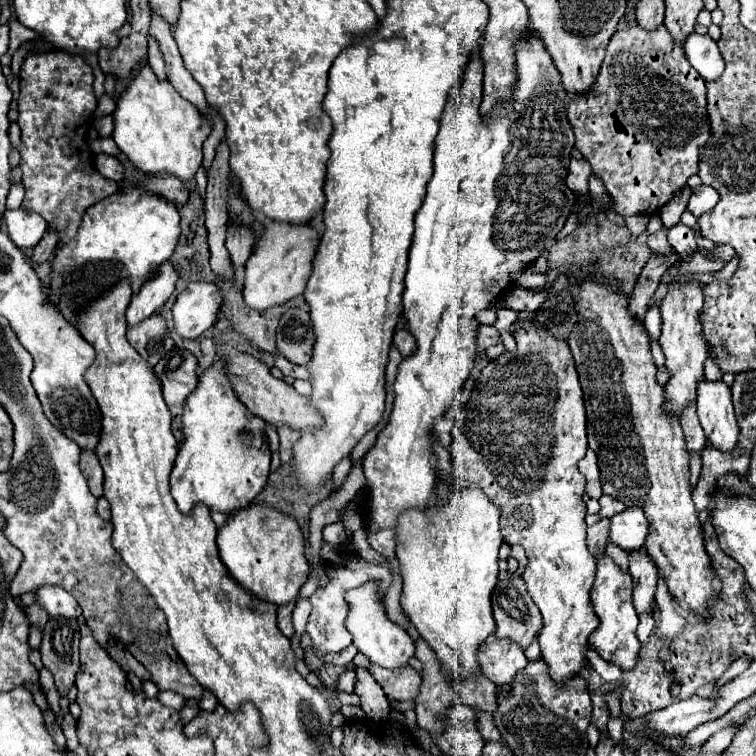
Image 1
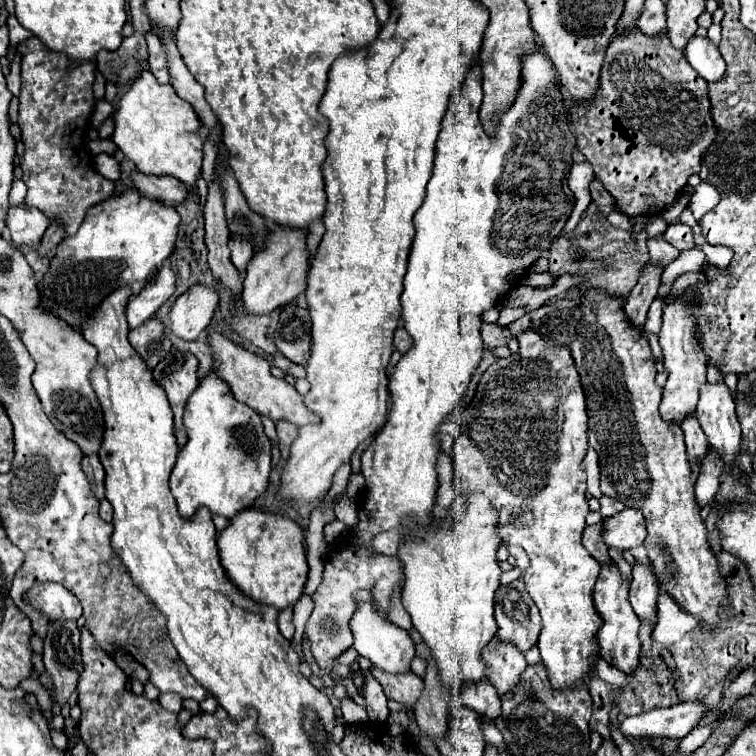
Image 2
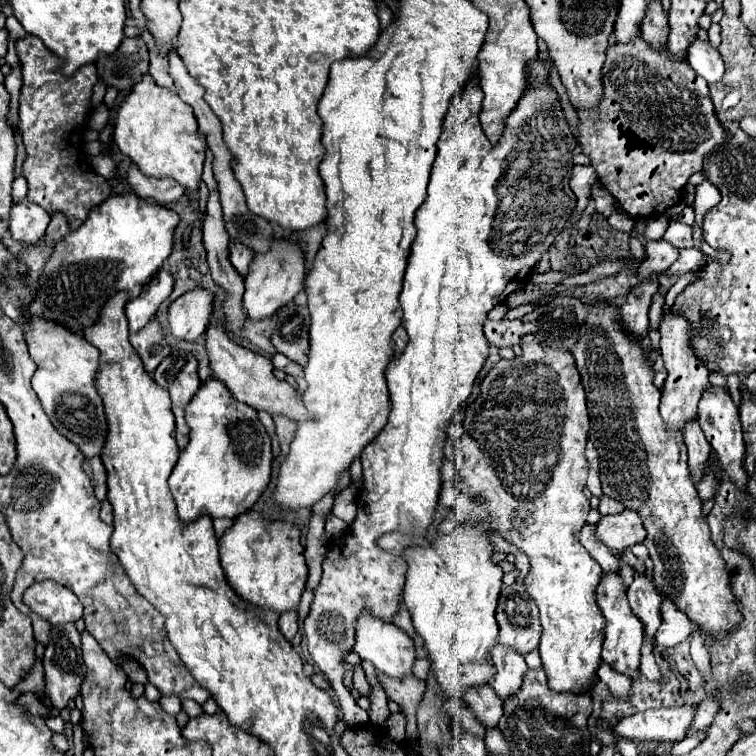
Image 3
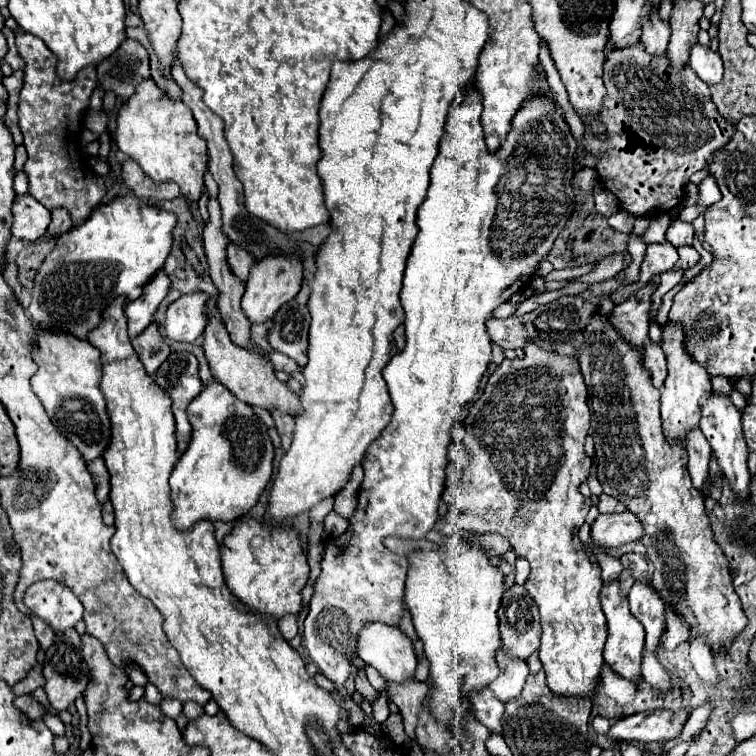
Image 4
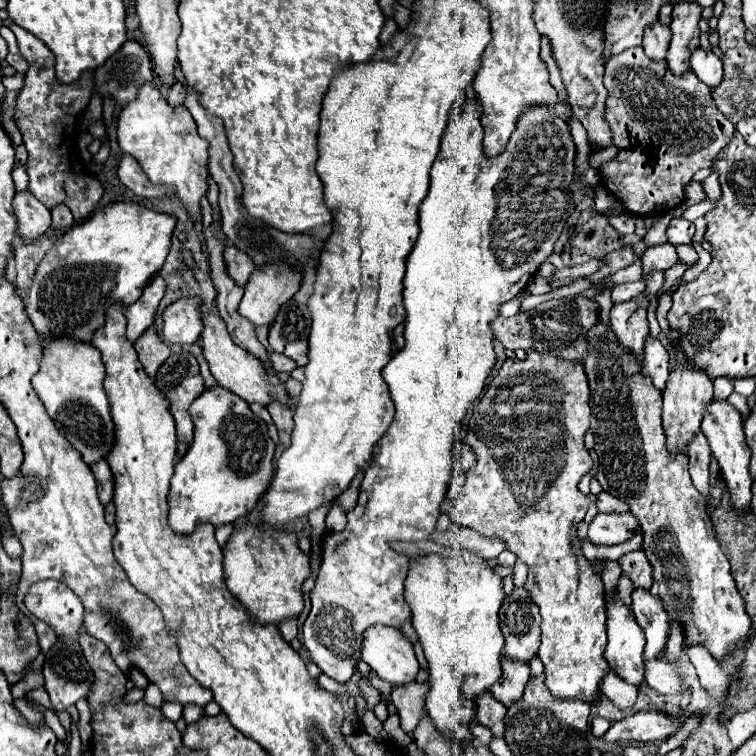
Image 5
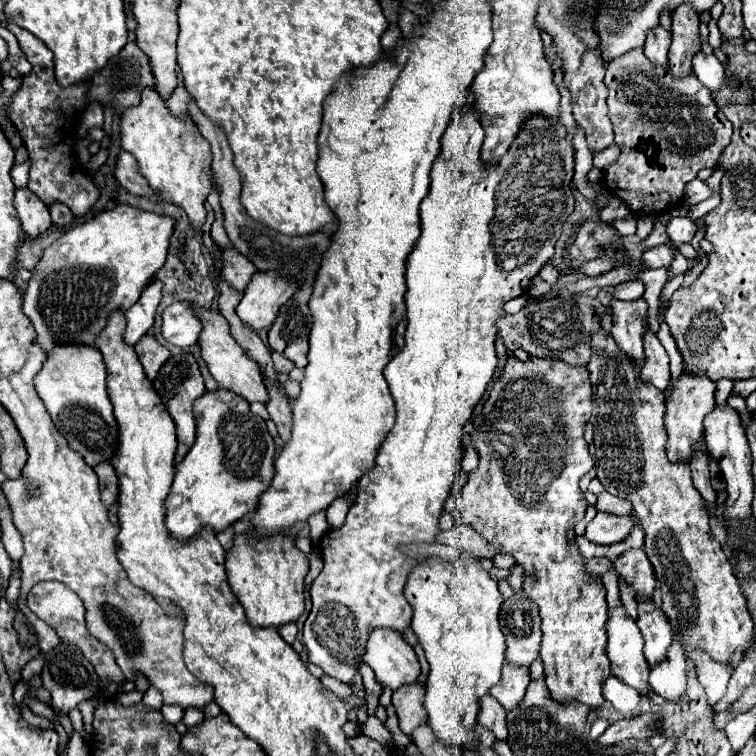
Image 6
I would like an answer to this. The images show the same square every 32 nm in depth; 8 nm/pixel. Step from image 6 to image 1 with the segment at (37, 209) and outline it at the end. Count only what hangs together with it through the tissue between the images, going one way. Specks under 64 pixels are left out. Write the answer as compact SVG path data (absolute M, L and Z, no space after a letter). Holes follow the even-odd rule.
M24 208L6 210L4 212L4 222L8 226L8 236L22 250L34 248L42 240L44 232L48 228L46 220L40 214L28 212Z

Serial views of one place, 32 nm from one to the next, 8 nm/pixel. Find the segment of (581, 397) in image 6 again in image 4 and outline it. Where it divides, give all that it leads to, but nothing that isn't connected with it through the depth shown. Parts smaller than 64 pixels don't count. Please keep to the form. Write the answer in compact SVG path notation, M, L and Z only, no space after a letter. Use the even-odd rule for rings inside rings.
M532 340L526 342L524 348L524 358L516 358L516 360L502 360L502 364L488 376L480 398L468 408L468 414L464 418L464 428L466 434L462 438L462 446L470 456L468 466L462 468L462 484L460 484L460 496L456 496L456 502L452 504L450 512L448 512L448 520L456 526L456 528L470 528L474 532L480 534L490 534L490 532L498 532L502 534L512 546L516 554L522 554L528 562L530 562L530 576L526 580L526 590L528 594L534 598L534 602L540 608L540 620L542 620L542 640L540 640L540 660L546 672L546 684L554 694L564 694L564 696L592 696L594 688L600 682L600 670L604 666L604 658L602 658L602 648L606 642L606 618L604 612L600 608L600 586L602 586L602 578L600 578L600 566L596 562L592 562L578 538L578 530L584 524L584 518L590 510L590 498L582 496L580 492L580 484L588 478L592 460L586 456L584 452L584 438L588 434L590 428L590 410L586 404L588 392L586 392L586 384L584 378L580 374L578 362L572 356L558 356L558 352L546 352L542 348L538 348Z

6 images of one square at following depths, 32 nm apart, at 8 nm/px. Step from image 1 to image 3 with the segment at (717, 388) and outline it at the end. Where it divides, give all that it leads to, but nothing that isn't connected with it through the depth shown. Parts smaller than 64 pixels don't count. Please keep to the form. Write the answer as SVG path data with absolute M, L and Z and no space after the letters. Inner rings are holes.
M708 386L698 402L698 422L702 432L706 434L706 440L710 442L720 468L724 468L724 472L728 474L728 478L738 484L738 488L744 488L748 482L748 474L742 468L742 458L744 458L744 442L742 442L742 428L740 428L740 420L738 420L738 408L732 402L730 394L726 388L718 388L718 386Z

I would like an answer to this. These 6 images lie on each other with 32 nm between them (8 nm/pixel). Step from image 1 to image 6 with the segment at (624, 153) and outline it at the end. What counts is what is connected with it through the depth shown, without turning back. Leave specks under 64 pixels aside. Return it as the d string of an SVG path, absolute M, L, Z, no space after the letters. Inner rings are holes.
M634 48L626 52L626 56L610 60L606 64L604 84L610 92L608 118L614 126L614 142L620 148L618 160L602 170L604 184L616 192L616 196L620 196L632 212L654 214L670 210L672 206L680 204L684 186L696 178L698 170L716 166L718 156L730 144L734 132L732 122L716 106L712 92L694 74L682 80L674 80L668 68L654 68L654 64L646 60L642 48Z

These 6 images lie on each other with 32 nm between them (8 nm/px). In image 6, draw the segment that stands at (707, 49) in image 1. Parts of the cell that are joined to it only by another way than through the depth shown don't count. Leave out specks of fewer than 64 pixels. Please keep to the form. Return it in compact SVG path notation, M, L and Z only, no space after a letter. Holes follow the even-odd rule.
M698 52L698 56L694 56L694 74L702 84L716 92L724 82L724 64L714 54Z

